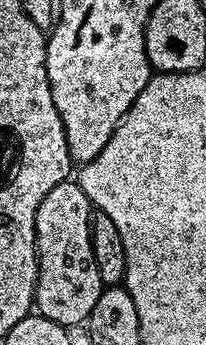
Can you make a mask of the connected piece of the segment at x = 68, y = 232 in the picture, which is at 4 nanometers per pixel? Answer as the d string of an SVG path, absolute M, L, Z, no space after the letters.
M74 179L62 180L37 206L35 219L35 249L39 255L39 277L35 283L34 311L40 316L49 318L53 322L63 325L64 328L74 329L74 324L82 325L90 318L90 312L101 297L104 285L101 274L97 274L97 261L93 258L91 245L91 218L93 205L91 200L81 190L81 186Z

